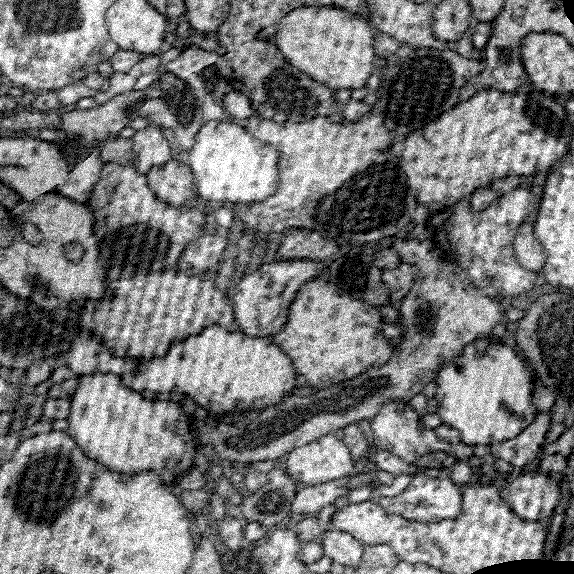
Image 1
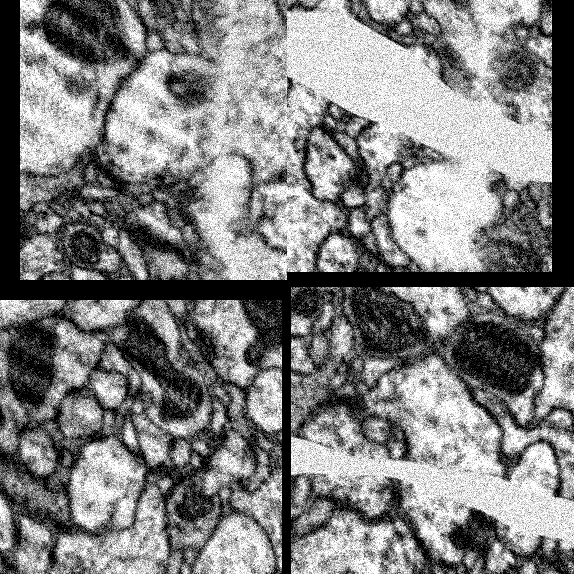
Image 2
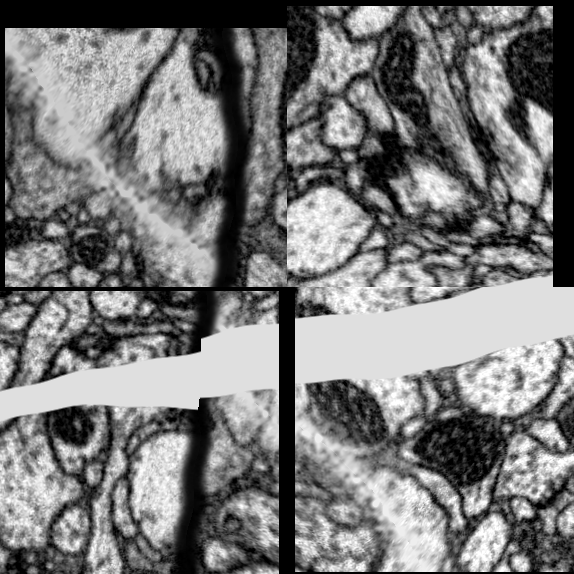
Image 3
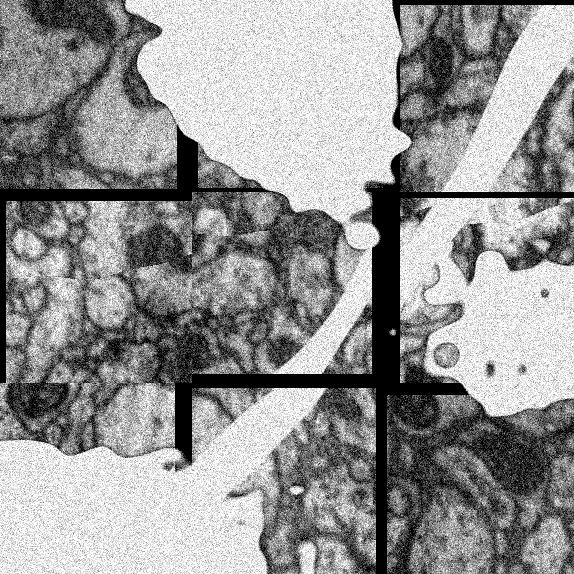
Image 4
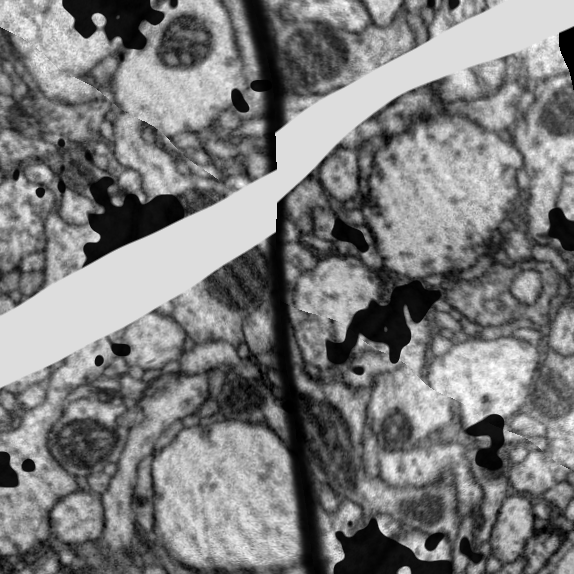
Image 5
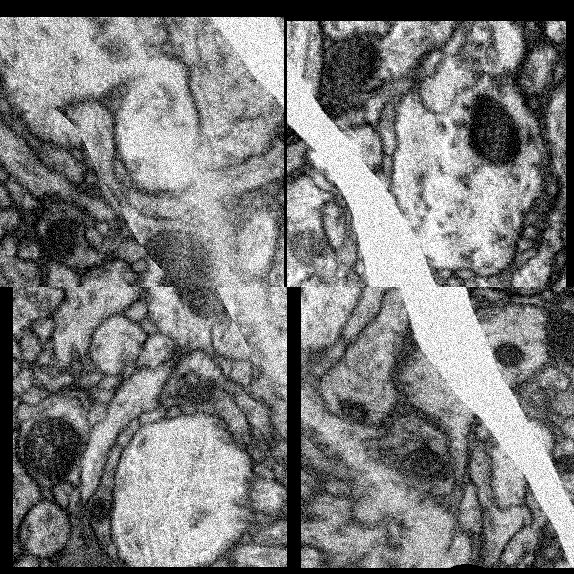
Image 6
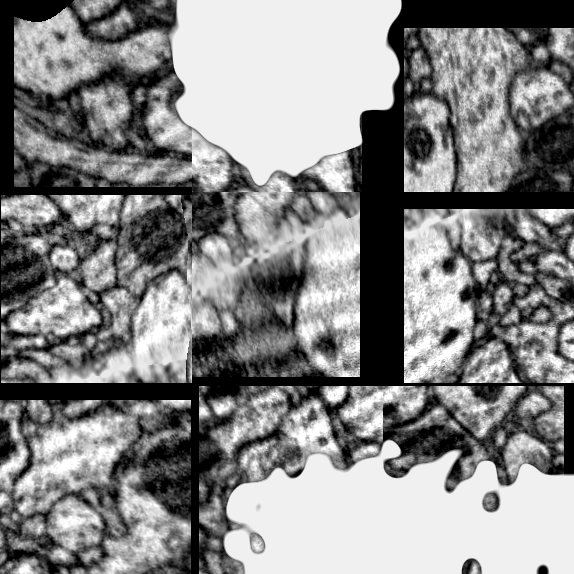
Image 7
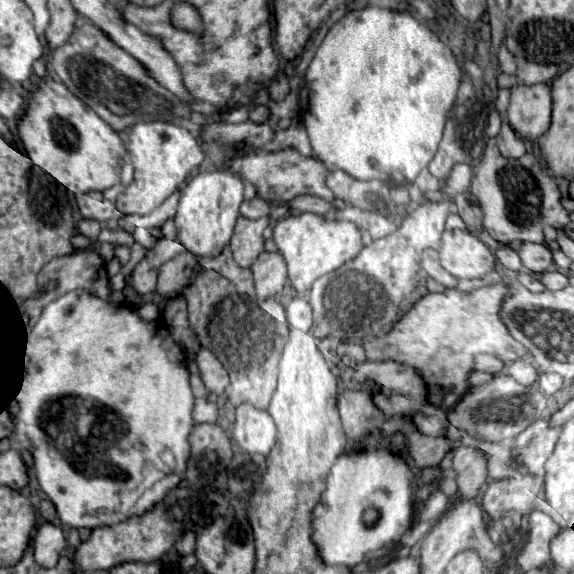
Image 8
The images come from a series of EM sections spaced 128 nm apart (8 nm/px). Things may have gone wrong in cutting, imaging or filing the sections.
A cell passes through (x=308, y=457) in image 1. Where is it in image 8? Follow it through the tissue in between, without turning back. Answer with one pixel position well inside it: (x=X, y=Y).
(x=465, y=253)

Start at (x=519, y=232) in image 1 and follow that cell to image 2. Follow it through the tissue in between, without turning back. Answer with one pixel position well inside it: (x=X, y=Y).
(x=314, y=518)

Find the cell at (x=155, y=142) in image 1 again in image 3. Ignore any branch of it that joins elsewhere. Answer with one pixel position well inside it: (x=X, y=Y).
(x=343, y=127)

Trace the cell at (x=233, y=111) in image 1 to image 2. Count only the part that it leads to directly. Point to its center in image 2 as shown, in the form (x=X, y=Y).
(x=181, y=454)

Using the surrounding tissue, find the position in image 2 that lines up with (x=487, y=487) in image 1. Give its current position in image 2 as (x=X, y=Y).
(x=347, y=215)

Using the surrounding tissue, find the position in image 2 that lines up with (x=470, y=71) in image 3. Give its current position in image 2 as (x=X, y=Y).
(x=204, y=323)

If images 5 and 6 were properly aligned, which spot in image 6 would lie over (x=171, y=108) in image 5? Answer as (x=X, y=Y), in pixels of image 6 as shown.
(x=162, y=174)

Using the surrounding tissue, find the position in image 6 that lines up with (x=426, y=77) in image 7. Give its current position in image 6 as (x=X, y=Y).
(x=170, y=42)

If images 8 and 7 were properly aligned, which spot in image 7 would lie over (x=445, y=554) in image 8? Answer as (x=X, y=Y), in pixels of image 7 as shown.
(x=112, y=60)

